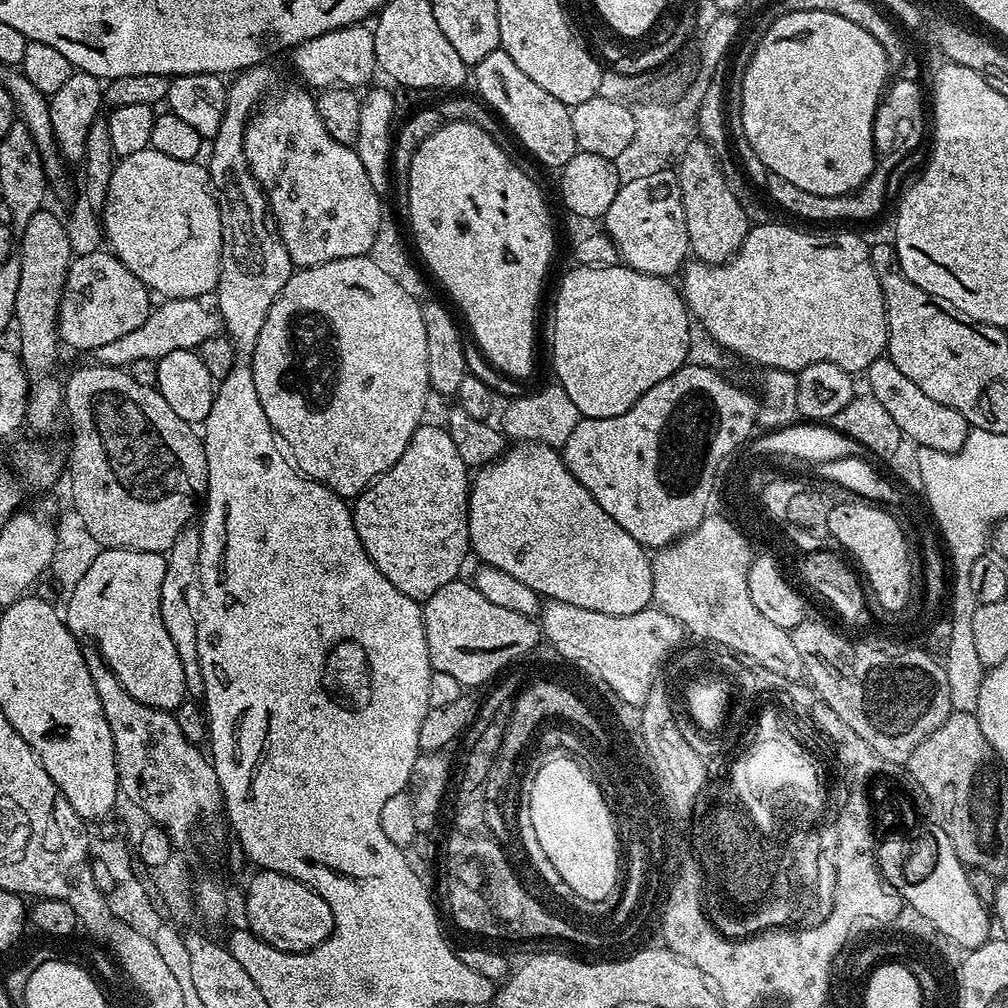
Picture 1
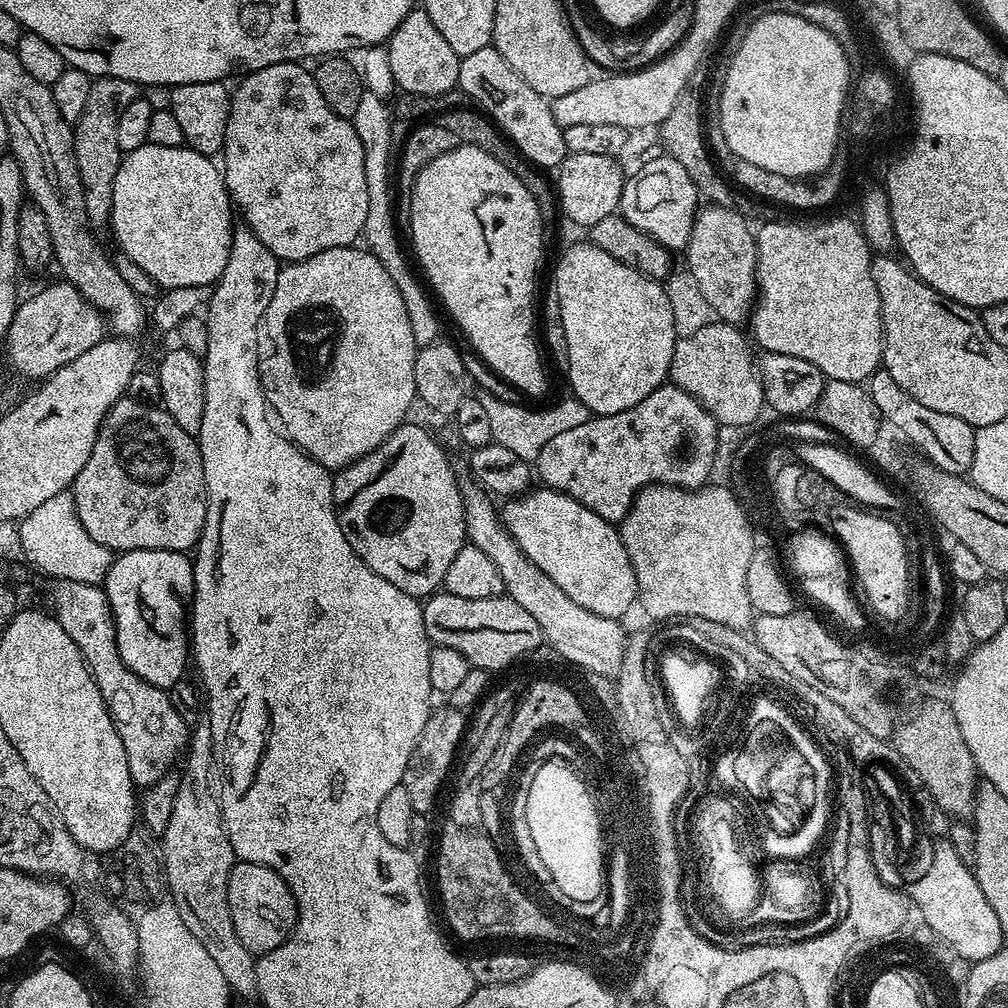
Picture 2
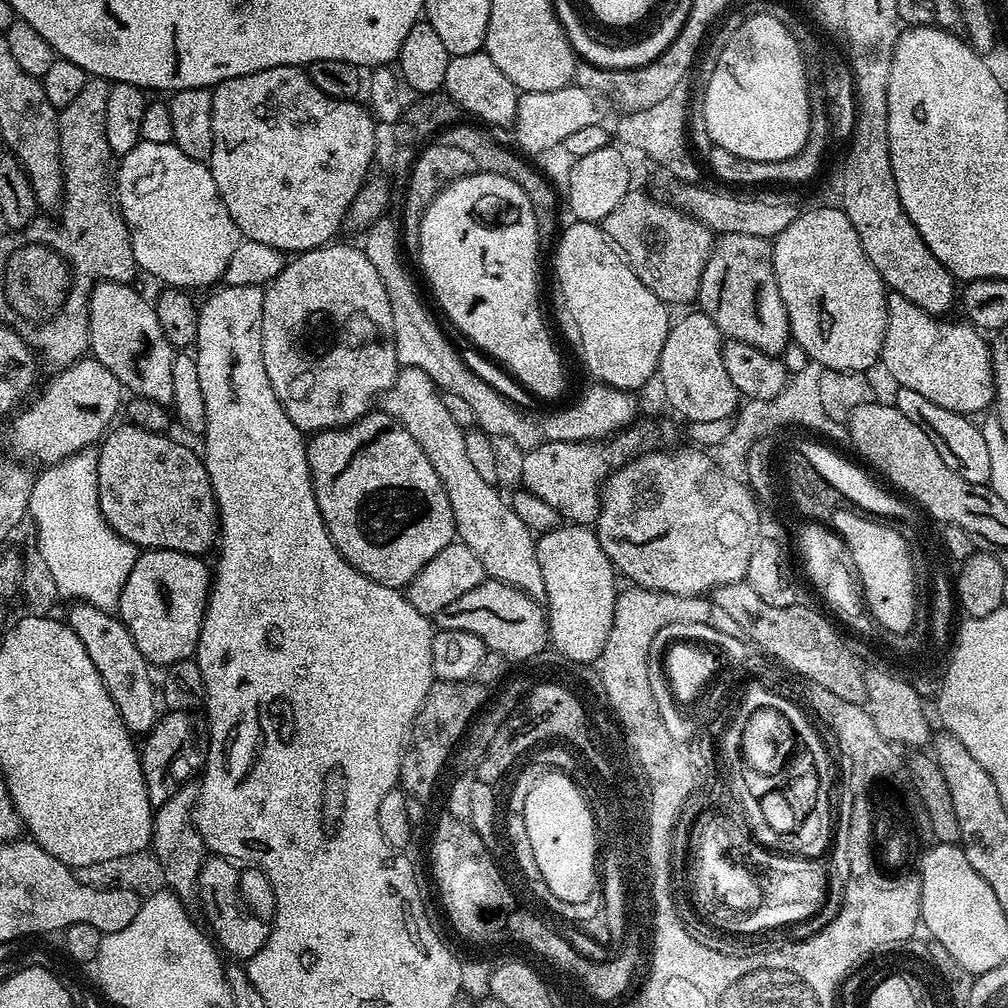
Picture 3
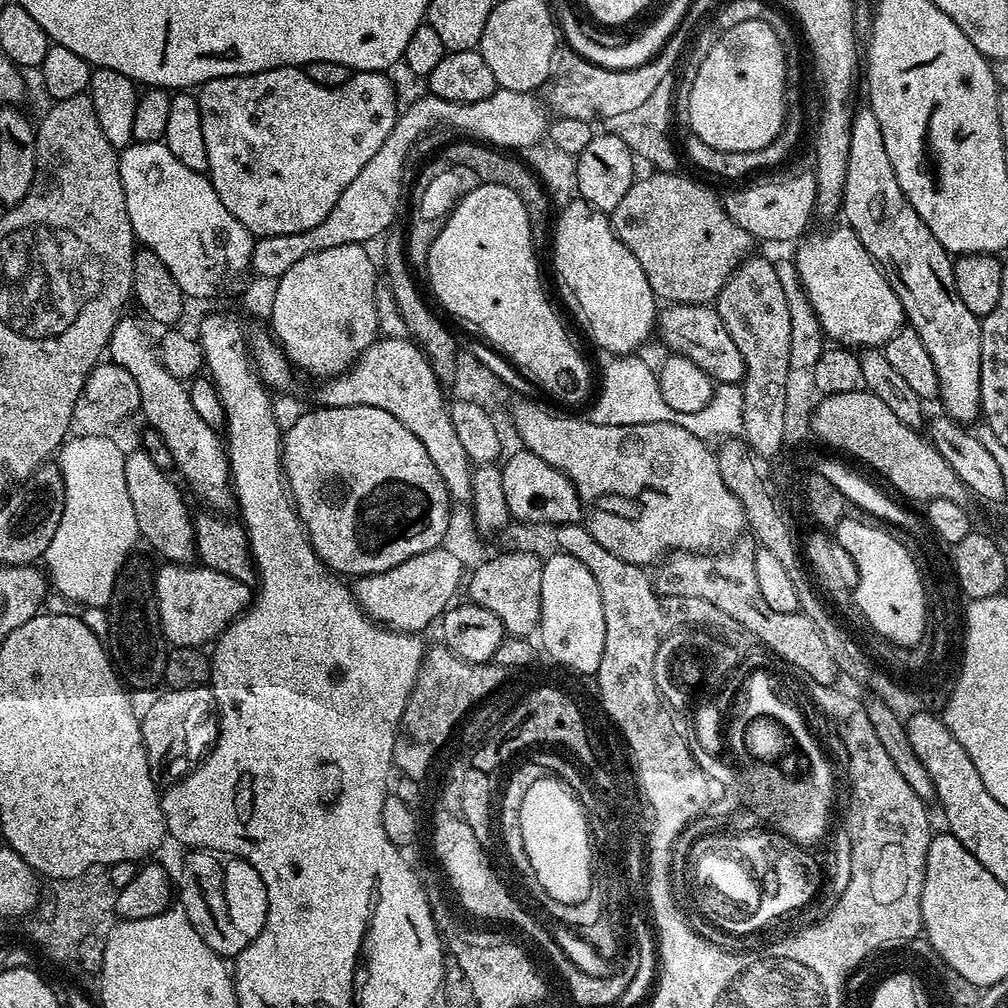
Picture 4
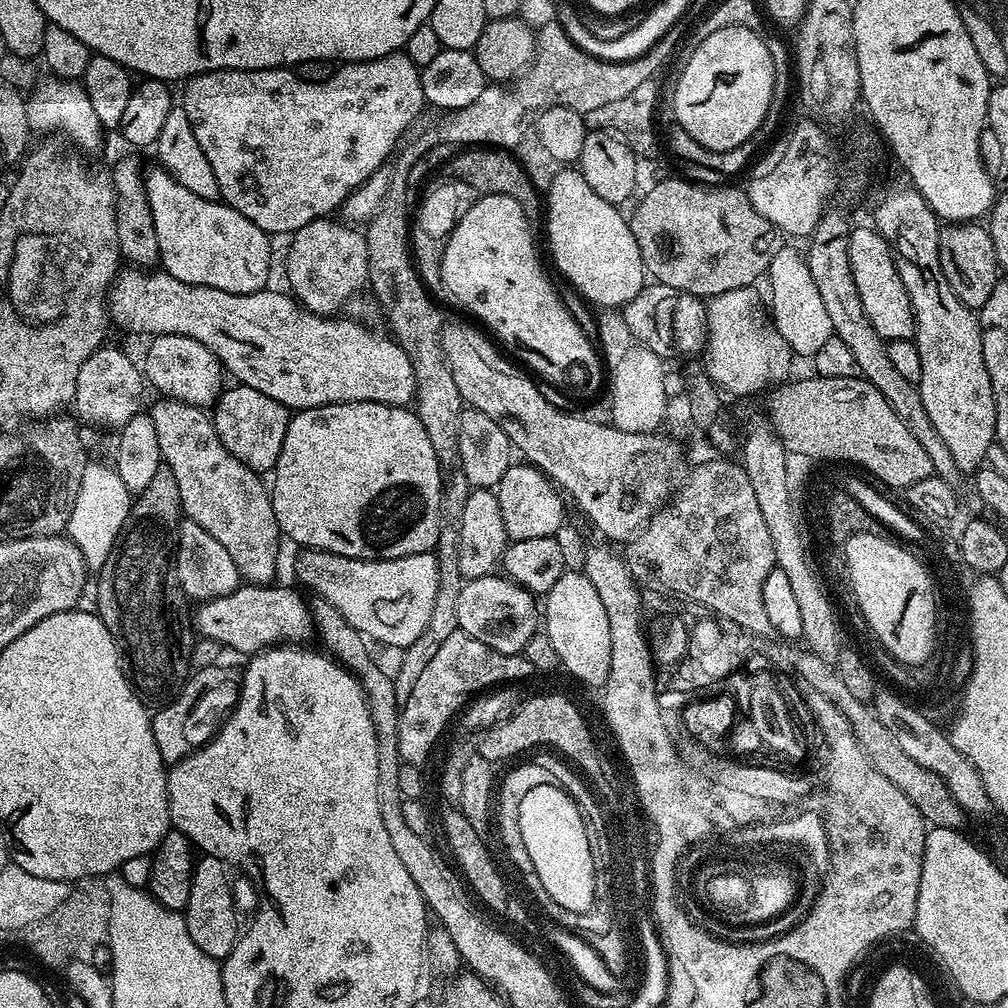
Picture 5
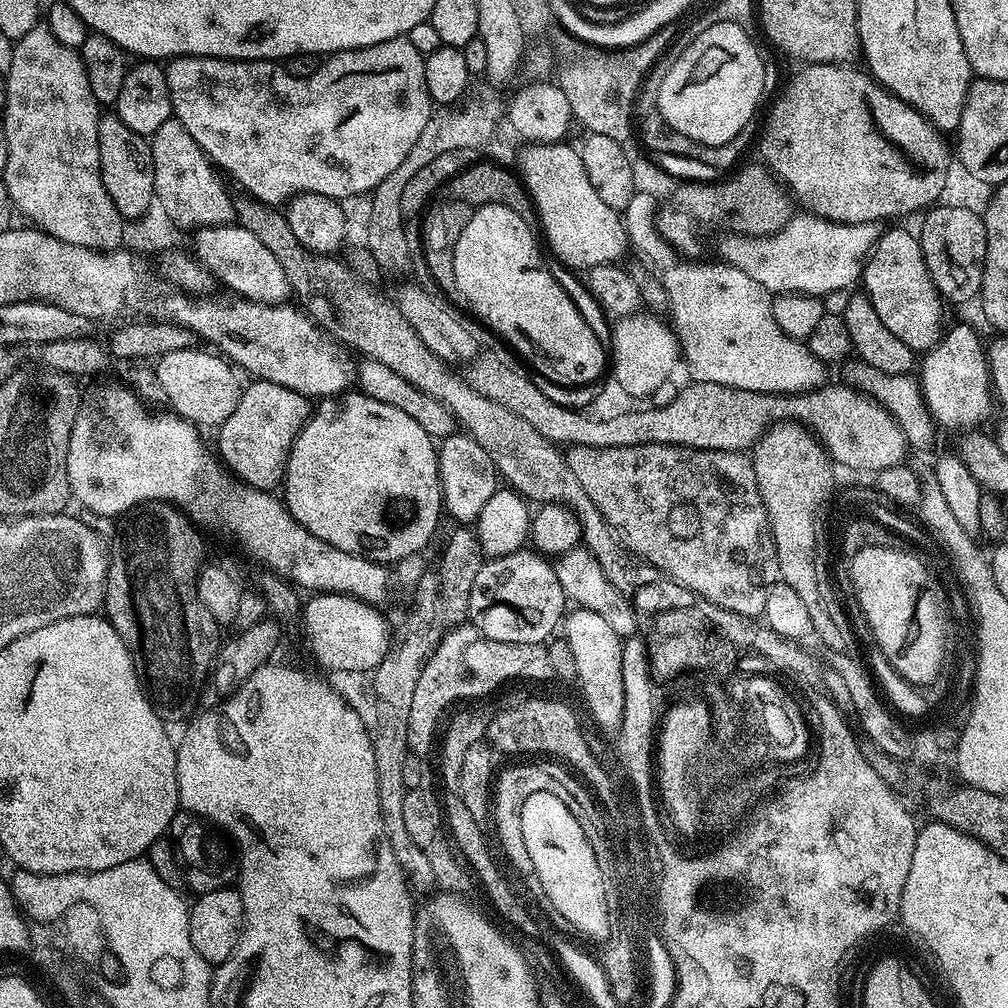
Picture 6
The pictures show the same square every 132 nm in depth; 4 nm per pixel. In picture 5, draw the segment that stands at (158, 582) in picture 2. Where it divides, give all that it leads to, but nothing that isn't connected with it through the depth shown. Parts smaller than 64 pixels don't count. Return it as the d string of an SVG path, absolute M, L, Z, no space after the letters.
M245 583L225 597L214 598L197 603L194 608L194 628L203 639L213 640L224 645L225 649L236 652L255 654L265 646L280 646L285 642L304 642L308 635L313 635L314 625L308 610L308 600L292 588L276 588L262 584Z

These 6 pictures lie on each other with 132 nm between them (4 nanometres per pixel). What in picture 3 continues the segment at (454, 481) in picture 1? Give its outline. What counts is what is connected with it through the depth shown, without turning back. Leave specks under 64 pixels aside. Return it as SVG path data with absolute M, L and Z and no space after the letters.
M373 410L361 420L356 420L344 428L327 428L324 432L315 433L307 441L307 445L308 465L318 510L322 514L322 522L326 522L326 530L330 534L334 546L342 554L342 558L346 562L350 562L350 566L354 566L362 574L366 574L366 578L370 578L382 586L407 589L408 583L415 578L418 570L422 570L422 566L426 566L426 562L430 562L430 558L434 558L438 554L438 550L453 543L456 536L456 523L454 514L450 510L450 498L446 498L446 490L442 486L434 466L430 466L430 458L426 458L426 454L422 454L422 446L418 442L414 442L414 438L410 438L408 431L394 417L387 416L383 410Z

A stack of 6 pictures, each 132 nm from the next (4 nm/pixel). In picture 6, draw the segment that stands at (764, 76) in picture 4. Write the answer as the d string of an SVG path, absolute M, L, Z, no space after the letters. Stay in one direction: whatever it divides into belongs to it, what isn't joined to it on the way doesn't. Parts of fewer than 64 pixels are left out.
M719 22L702 30L697 36L689 39L689 44L680 52L680 57L669 66L660 80L660 89L656 92L655 111L679 134L705 143L706 146L721 146L740 134L742 126L753 122L756 107L763 90L763 70L766 60L760 57L754 41L748 37L749 29L732 22Z

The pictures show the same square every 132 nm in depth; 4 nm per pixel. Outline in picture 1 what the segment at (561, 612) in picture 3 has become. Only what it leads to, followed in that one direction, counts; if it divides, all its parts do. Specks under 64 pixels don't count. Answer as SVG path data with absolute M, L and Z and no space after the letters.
M513 443L499 460L483 465L471 477L468 489L468 542L481 565L510 566L510 571L514 578L518 578L518 582L526 582L530 590L539 592L541 597L549 600L570 602L570 606L582 606L582 610L594 610L598 614L638 614L638 610L653 603L652 562L644 545L630 538L630 534L626 534L626 530L622 530L622 526L618 526L618 522L614 522L614 518L610 518L610 514L606 514L606 510L602 510L602 506L594 502L590 490L586 490L586 486L582 486L582 482L578 482L578 478L574 478L574 474L570 474L570 470L564 465L563 455L545 444Z

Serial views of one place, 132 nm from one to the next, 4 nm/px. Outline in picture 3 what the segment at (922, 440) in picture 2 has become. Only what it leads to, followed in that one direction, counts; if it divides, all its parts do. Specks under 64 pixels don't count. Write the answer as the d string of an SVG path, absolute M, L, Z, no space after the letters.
M897 387L895 391L896 408L902 410L902 414L906 414L906 418L910 418L910 422L922 426L922 430L928 435L930 442L934 442L934 446L938 449L942 462L946 462L946 466L950 466L950 470L956 470L958 474L962 474L962 478L966 478L966 482L989 483L990 449L986 446L983 427L979 423L975 424L977 422L975 419L958 414L954 410L942 410L942 406L934 406L934 402L922 398L922 394L918 394L914 390Z

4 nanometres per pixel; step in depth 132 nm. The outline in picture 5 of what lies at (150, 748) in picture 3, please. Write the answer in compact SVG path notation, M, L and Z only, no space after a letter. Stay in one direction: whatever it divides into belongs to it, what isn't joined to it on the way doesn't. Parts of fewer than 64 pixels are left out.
M218 663L196 668L184 681L184 687L172 699L157 707L160 709L152 716L152 729L154 742L158 742L158 754L162 754L165 765L177 764L197 748L203 748L236 709L240 700L242 676L239 671L224 667L223 663Z

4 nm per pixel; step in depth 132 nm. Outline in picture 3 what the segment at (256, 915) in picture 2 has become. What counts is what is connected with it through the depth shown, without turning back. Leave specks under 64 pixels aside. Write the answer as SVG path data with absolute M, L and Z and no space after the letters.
M209 855L200 871L198 900L204 903L204 908L208 911L208 920L212 923L211 935L219 947L225 953L228 951L237 961L247 962L268 941L269 925L244 905L244 900L240 897L240 876L236 873L235 866L237 867L227 855Z

